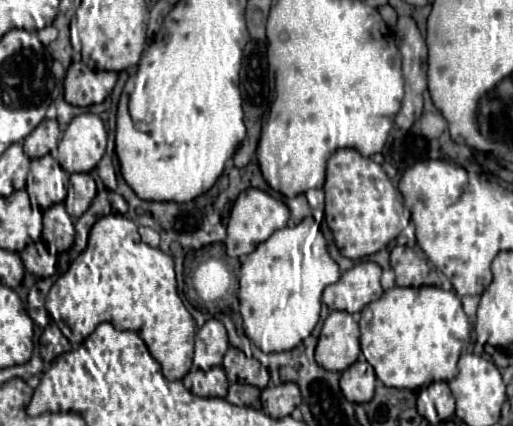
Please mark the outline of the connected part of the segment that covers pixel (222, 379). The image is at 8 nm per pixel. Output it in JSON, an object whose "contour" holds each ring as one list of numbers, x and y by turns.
{"contour":[[215,366,208,372,192,370,184,376,184,384,196,396,220,396,220,398,224,398,228,391,228,380,221,366]]}

